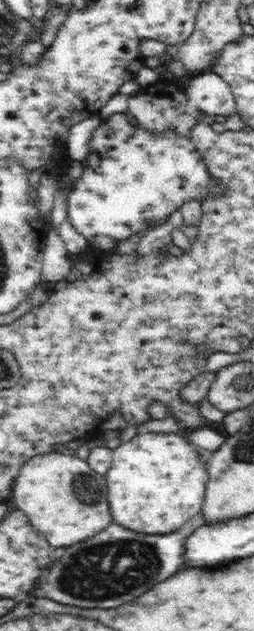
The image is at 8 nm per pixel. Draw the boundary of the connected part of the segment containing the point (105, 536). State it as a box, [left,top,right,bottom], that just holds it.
[42,513,206,610]

